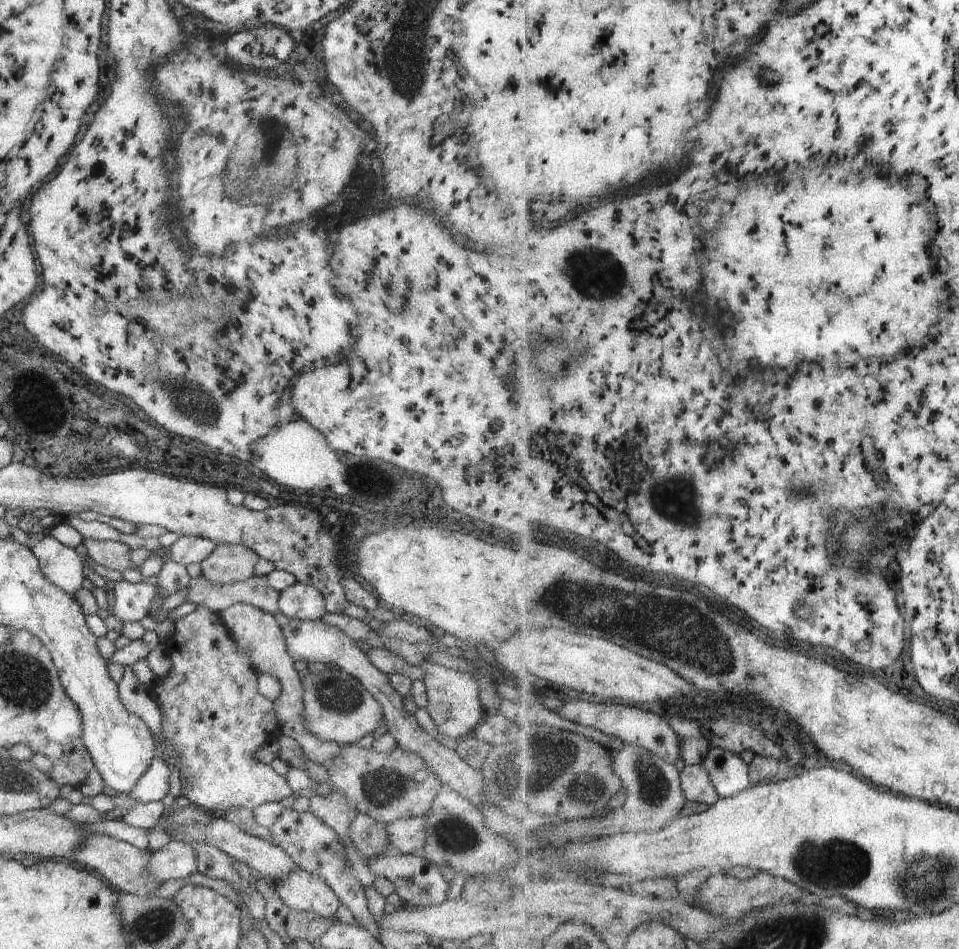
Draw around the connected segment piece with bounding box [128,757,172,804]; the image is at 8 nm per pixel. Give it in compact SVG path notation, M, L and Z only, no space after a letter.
M154 757L150 768L142 775L128 797L139 803L162 802L168 793L172 792L169 785L170 769L160 758Z

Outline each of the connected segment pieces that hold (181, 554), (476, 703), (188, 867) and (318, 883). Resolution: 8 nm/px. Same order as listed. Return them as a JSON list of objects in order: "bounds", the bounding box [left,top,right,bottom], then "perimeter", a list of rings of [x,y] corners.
[{"bounds":[167,536,217,567],"perimeter":[[[182,536],[171,545],[171,553],[167,556],[172,562],[185,567],[192,562],[196,564],[206,560],[217,547],[212,540],[200,536]]]},{"bounds":[421,663,486,738],"perimeter":[[[430,663],[421,664],[424,670],[424,684],[426,686],[427,705],[425,706],[432,722],[436,724],[436,730],[444,738],[462,738],[472,734],[474,727],[480,723],[486,711],[481,706],[479,698],[480,688],[472,674],[452,670],[442,665]]]},{"bounds":[146,841,197,882],"perimeter":[[[169,841],[162,850],[150,851],[146,872],[158,882],[180,880],[197,871],[196,852],[190,843]]]},{"bounds":[273,868,340,921],"perimeter":[[[298,868],[273,885],[278,898],[289,910],[310,913],[326,921],[336,918],[340,900],[322,878]]]}]

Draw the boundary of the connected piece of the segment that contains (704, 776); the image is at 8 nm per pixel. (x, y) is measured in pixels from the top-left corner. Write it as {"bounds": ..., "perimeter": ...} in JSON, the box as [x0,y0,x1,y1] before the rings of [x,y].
{"bounds":[681,764,720,806],"perimeter":[[[703,764],[696,766],[687,765],[681,772],[683,791],[688,801],[714,806],[720,799],[708,768]]]}

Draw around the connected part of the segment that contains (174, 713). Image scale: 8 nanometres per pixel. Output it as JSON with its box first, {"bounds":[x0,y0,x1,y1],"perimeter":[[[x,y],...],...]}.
{"bounds":[151,606,293,813],"perimeter":[[[198,606],[192,613],[178,619],[173,634],[163,641],[166,654],[172,662],[172,670],[166,678],[161,678],[151,688],[152,696],[160,708],[162,734],[172,746],[178,758],[178,774],[182,774],[182,786],[186,788],[186,798],[193,806],[210,813],[220,810],[225,813],[237,808],[258,808],[266,802],[280,802],[293,794],[282,775],[278,775],[269,764],[256,760],[256,750],[277,738],[278,718],[274,703],[258,692],[258,672],[250,666],[246,652],[228,634],[217,612]]]}

